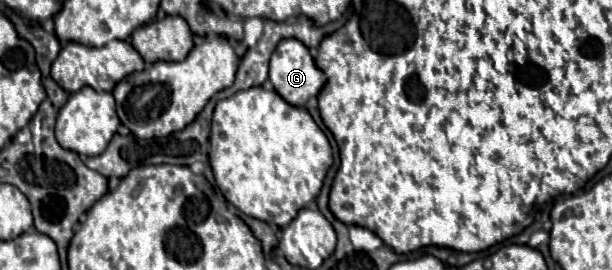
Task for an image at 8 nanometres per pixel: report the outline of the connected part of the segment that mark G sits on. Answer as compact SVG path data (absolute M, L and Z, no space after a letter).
M282 40L272 58L270 58L270 82L274 86L274 90L288 102L294 104L298 108L302 108L312 96L318 96L318 92L322 90L322 86L326 84L326 76L322 70L316 68L308 48L300 42L300 40Z

